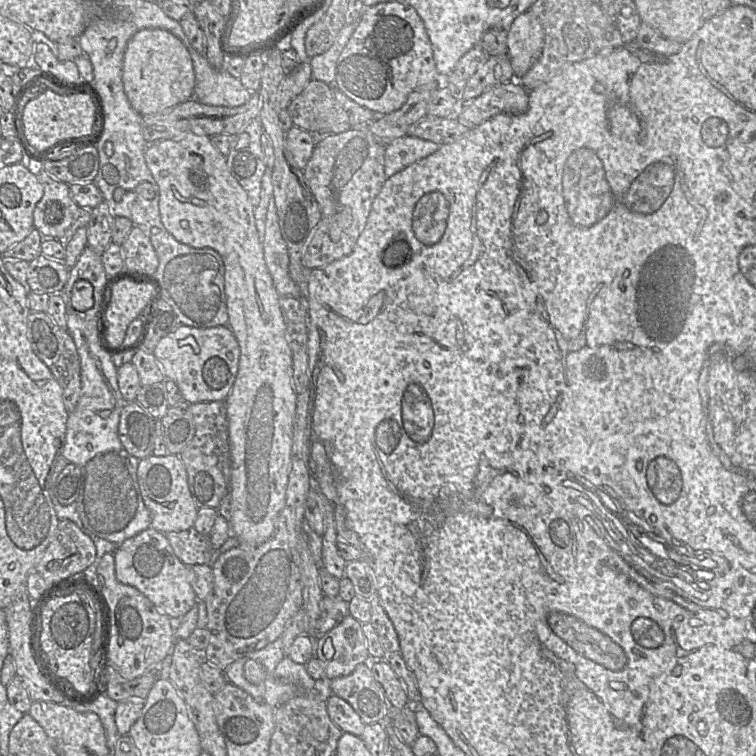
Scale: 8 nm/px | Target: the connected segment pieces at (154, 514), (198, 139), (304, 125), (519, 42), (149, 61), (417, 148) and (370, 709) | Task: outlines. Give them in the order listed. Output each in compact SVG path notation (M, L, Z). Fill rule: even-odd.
M150 455L139 461L137 478L143 502L151 515L150 528L167 534L193 528L199 508L188 485L187 471L179 455Z
M189 134L185 137L170 140L161 140L148 145L145 152L145 161L159 187L159 211L161 221L166 230L179 242L194 248L211 248L217 251L225 265L225 295L228 312L227 326L235 335L239 348L239 367L235 382L225 400L227 409L228 434L231 454L231 476L229 482L228 496L230 497L229 523L231 533L240 543L248 545L259 545L269 540L276 528L276 521L279 513L285 506L286 492L289 476L292 470L292 447L293 447L293 421L296 410L297 394L294 391L292 377L292 352L290 350L283 315L279 305L279 295L275 290L271 275L264 259L263 244L257 229L255 219L255 207L248 193L242 188L233 177L227 165L227 158L211 142L208 135Z
M312 79L286 108L294 127L316 134L339 134L352 129L350 117L332 93L331 85Z
M527 11L517 16L507 31L508 55L515 79L523 77L540 57L544 31L537 16Z
M148 28L128 41L123 58L123 87L133 109L146 117L188 101L196 84L193 62L185 45L168 31Z
M415 136L397 138L385 145L385 174L387 177L433 154L440 145Z
M371 661L358 665L349 675L331 680L330 688L333 695L353 707L366 725L389 721L389 702L372 672Z

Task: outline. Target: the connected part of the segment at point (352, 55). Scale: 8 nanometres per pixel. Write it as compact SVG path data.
M383 2L366 7L356 22L356 28L340 54L336 65L335 85L351 100L374 112L388 114L399 110L408 96L418 89L437 90L443 83L433 56L425 25L410 5Z

